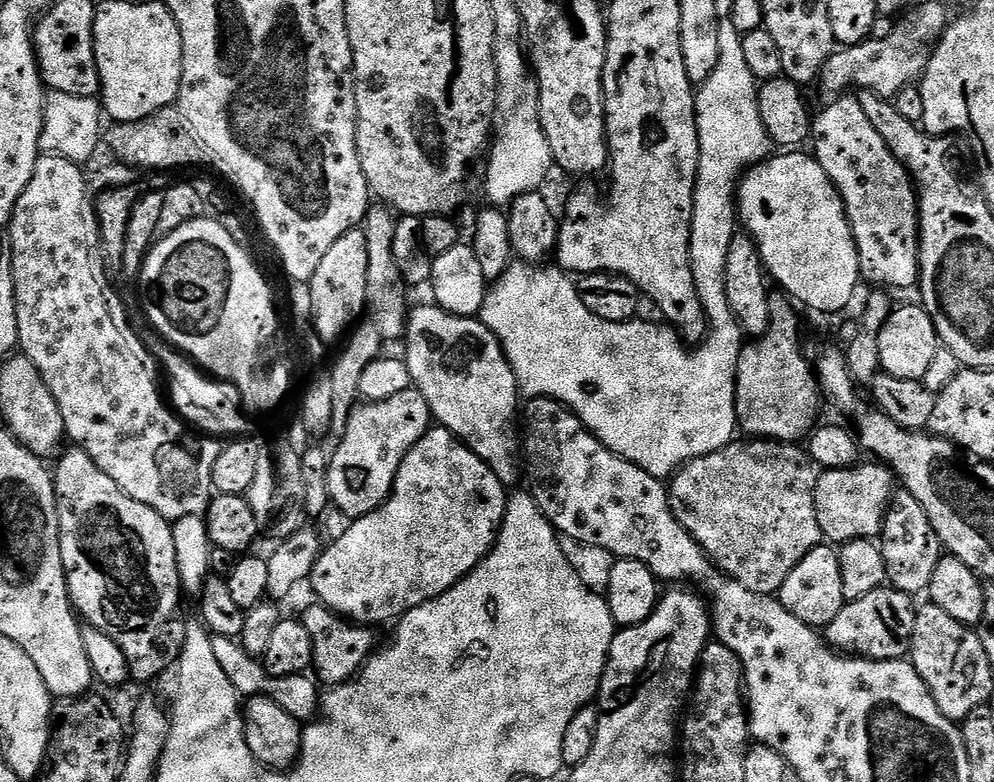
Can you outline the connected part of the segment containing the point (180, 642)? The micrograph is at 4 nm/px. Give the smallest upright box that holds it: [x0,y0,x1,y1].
[54,446,186,681]

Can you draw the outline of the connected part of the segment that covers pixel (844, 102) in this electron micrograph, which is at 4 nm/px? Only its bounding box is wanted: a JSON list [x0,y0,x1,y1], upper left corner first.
[810,94,920,290]

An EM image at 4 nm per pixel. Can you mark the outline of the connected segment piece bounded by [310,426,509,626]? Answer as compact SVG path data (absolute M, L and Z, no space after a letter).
M439 426L429 427L428 433L406 454L406 458L396 475L392 492L388 495L384 505L375 508L370 514L355 517L349 523L352 525L329 548L327 545L321 551L310 577L310 585L312 584L313 590L316 591L315 599L325 608L329 608L330 611L335 612L338 616L343 616L346 620L351 620L354 624L377 626L376 624L384 624L387 620L389 622L399 620L401 616L405 616L407 612L414 610L414 606L422 606L422 602L430 602L436 596L440 596L446 590L453 588L457 582L470 575L484 561L484 557L492 551L492 546L496 542L496 533L499 532L500 524L504 520L508 497L506 485L497 478L494 470L490 470L490 466L486 466L486 462L482 462L478 458L478 454L471 452L450 430Z

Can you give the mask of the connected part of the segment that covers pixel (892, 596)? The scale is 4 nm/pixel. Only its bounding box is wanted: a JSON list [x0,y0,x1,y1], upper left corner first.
[826,586,917,660]

